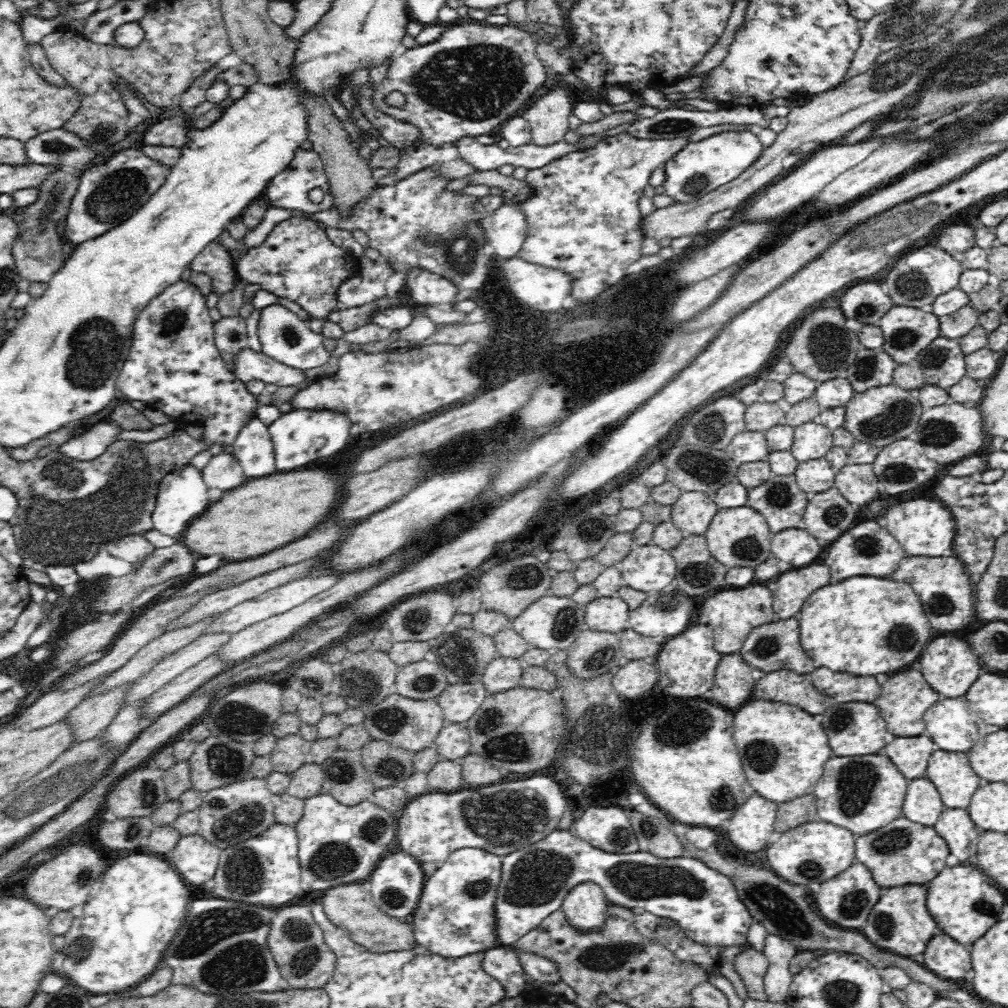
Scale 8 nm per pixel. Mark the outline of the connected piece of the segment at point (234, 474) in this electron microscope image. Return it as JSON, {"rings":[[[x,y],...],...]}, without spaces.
{"rings":[[[228,453],[212,456],[208,465],[201,470],[201,474],[208,489],[226,490],[226,488],[236,488],[246,482],[246,476],[238,460]]]}

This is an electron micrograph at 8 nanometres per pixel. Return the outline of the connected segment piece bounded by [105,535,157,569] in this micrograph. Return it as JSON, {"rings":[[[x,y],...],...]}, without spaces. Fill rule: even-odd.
{"rings":[[[142,535],[126,536],[124,539],[108,542],[105,545],[105,550],[109,554],[130,562],[133,569],[140,568],[139,564],[148,556],[152,556],[156,549],[156,546]]]}

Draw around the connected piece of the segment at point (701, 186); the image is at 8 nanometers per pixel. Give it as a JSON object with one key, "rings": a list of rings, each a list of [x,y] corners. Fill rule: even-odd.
{"rings":[[[722,132],[698,140],[698,142],[688,143],[663,164],[665,177],[661,185],[664,188],[664,195],[669,196],[674,203],[691,203],[740,176],[757,159],[762,149],[762,143],[752,132]]]}

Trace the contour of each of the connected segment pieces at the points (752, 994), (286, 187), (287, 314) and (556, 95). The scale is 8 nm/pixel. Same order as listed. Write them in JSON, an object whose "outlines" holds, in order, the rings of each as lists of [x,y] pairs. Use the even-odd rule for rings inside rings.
{"outlines":[[[[750,949],[746,953],[737,956],[735,968],[741,980],[744,981],[748,992],[748,999],[768,1002],[768,996],[764,992],[765,980],[769,961],[763,952]]],[[[300,145],[293,150],[292,160],[289,160],[289,163],[269,180],[264,188],[264,195],[269,199],[272,207],[298,210],[302,214],[318,214],[334,205],[334,193],[320,155],[315,150],[306,150]],[[313,188],[321,188],[324,192],[320,203],[314,203],[308,199],[308,192]]],[[[280,302],[265,306],[259,311],[258,337],[262,343],[262,352],[266,355],[292,368],[302,370],[318,368],[332,358],[330,350],[324,346],[325,336],[322,333],[312,331],[306,321],[292,310],[281,305]]],[[[554,86],[530,105],[523,118],[529,123],[531,143],[535,146],[550,146],[564,140],[575,102],[571,91]]]]}

